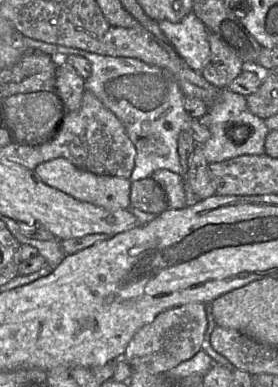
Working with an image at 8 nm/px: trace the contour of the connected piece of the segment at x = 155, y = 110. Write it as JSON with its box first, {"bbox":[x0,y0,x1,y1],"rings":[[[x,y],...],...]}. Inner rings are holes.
{"bbox":[17,32,192,182],"rings":[[[18,32],[17,46],[23,50],[38,49],[48,55],[56,55],[57,59],[73,54],[89,60],[92,71],[89,78],[84,80],[86,89],[119,119],[136,147],[135,166],[129,179],[131,182],[151,178],[160,169],[184,176],[177,147],[180,133],[191,129],[192,117],[184,109],[185,95],[168,71],[137,58],[105,56],[82,49],[61,48]]]}

